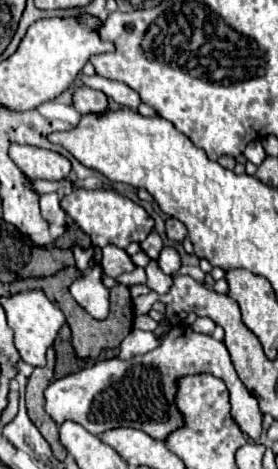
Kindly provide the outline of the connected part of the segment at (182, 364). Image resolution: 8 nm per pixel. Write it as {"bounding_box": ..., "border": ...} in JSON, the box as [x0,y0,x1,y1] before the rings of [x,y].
{"bounding_box":[46,326,262,440],"border":[[[172,326],[160,340],[160,346],[130,360],[104,360],[78,374],[54,380],[46,392],[46,412],[58,424],[66,420],[82,424],[92,434],[102,434],[110,428],[130,426],[146,432],[156,440],[166,440],[174,428],[182,426],[182,414],[174,414],[174,382],[186,374],[208,372],[226,382],[232,404],[232,418],[240,430],[252,440],[260,438],[262,412],[256,396],[238,378],[226,346],[212,336],[196,334],[190,326]]]}

